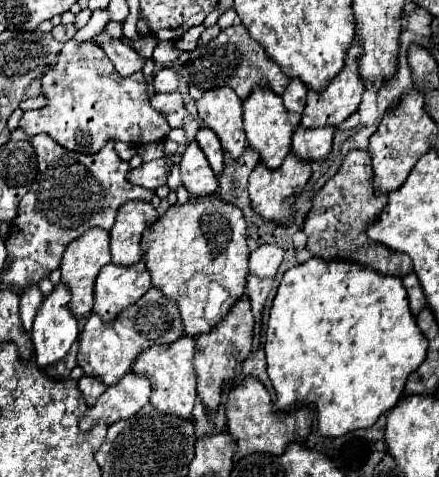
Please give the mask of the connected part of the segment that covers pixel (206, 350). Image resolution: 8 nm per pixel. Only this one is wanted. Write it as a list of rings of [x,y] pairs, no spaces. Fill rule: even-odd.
[[[239,299],[239,303],[233,305],[227,317],[211,329],[211,333],[197,337],[193,367],[197,373],[197,395],[205,407],[207,417],[213,417],[217,413],[223,385],[227,381],[235,381],[235,375],[241,371],[241,363],[251,351],[251,339],[253,339],[253,315],[247,299]]]

